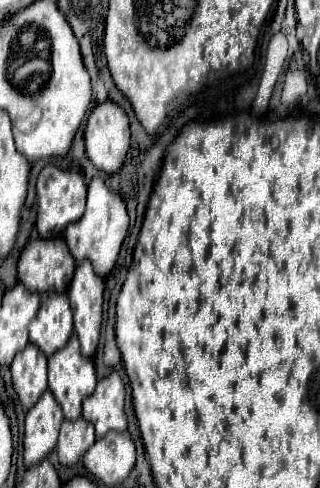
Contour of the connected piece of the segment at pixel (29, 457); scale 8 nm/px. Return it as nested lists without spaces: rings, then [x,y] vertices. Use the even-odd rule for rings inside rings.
[[[47,390],[41,400],[25,416],[25,438],[23,438],[23,460],[25,466],[37,466],[55,448],[63,412],[53,394]]]

